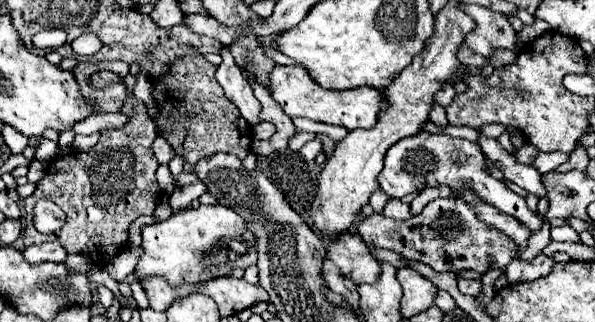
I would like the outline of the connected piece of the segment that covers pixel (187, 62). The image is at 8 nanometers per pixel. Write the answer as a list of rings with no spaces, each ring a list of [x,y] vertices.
[[[199,54],[175,58],[167,66],[167,74],[151,78],[151,98],[157,110],[155,124],[159,134],[173,146],[175,154],[183,158],[183,172],[195,172],[197,162],[215,152],[235,154],[243,160],[251,152],[253,128],[245,122],[235,104],[225,98],[223,88],[215,80],[217,66]]]

